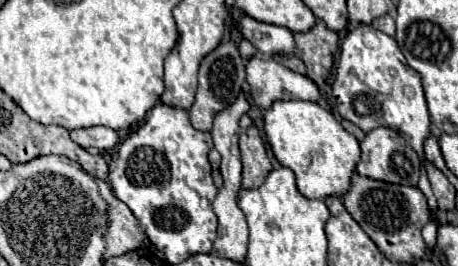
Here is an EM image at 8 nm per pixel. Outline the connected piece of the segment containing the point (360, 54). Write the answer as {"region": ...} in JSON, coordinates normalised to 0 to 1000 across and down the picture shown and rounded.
{"region":[[[784,90],[766,113],[749,165],[736,241],[736,301],[727,308],[727,361],[745,444],[784,474],[797,504],[823,474],[845,474],[884,511],[889,541],[915,579],[919,609],[913,707],[928,729],[941,793],[954,786],[954,756],[941,711],[926,628],[924,534],[941,504],[941,451],[932,383],[919,331],[919,293],[897,263],[862,158],[862,143],[819,113],[806,90]]]}

